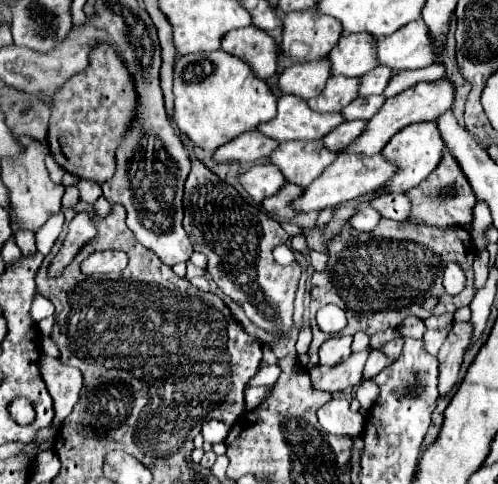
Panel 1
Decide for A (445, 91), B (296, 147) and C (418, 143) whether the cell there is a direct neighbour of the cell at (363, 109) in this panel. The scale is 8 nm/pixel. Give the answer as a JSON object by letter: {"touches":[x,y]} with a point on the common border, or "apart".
{"A":{"touches":[377,110]},"B":"apart","C":"apart"}

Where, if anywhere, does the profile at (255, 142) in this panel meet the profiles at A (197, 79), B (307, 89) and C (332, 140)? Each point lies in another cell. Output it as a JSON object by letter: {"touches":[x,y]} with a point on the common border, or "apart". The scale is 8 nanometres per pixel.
{"A":{"touches":[233,138]},"B":"apart","C":"apart"}

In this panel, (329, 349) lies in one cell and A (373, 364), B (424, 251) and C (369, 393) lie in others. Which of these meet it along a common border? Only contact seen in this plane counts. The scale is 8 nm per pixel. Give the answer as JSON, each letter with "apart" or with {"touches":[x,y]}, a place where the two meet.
{"A":"apart","B":{"touches":[317,353]},"C":"apart"}

